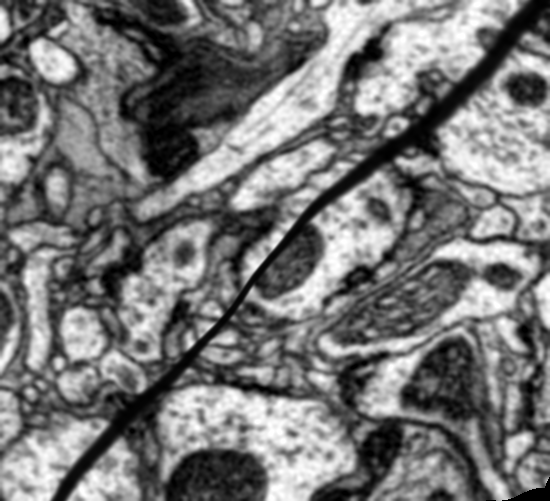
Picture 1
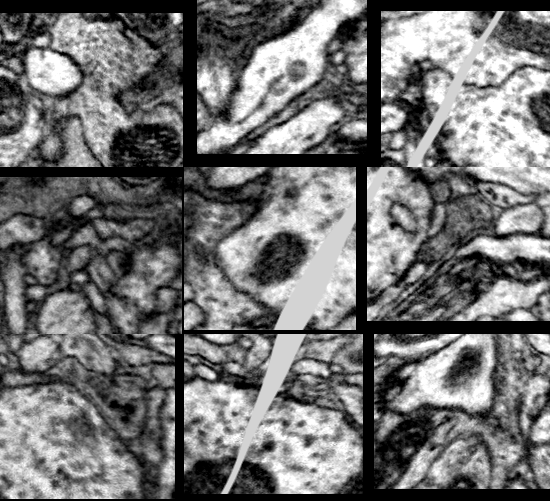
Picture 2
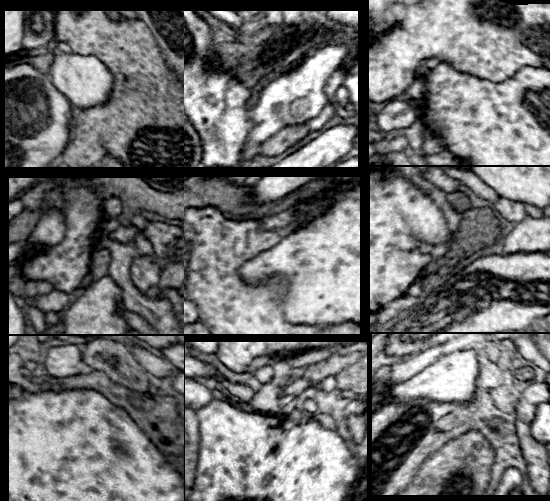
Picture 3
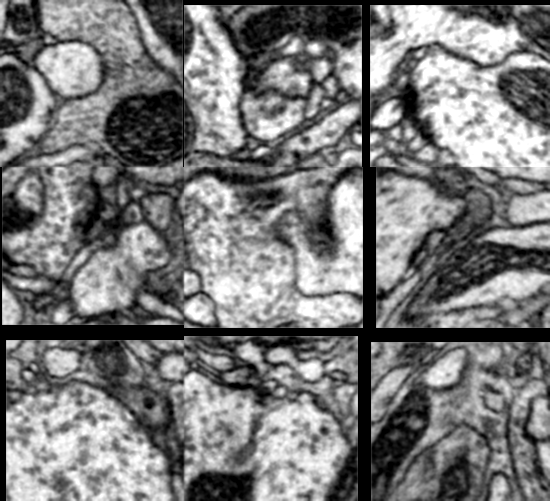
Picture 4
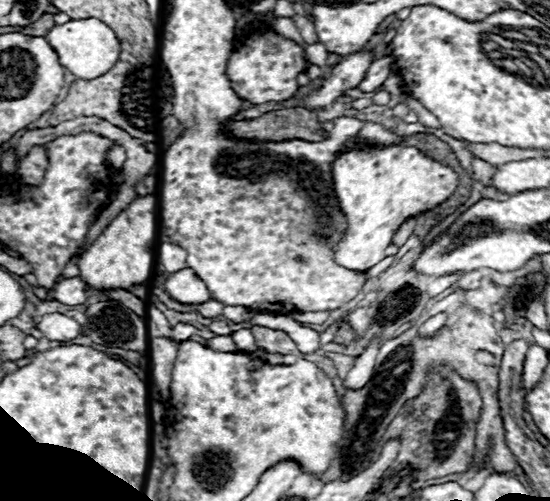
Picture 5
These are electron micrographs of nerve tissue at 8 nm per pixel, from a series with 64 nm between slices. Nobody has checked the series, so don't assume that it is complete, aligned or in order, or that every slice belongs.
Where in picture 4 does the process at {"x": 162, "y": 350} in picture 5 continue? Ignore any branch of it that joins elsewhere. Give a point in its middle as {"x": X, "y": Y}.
{"x": 181, "y": 397}

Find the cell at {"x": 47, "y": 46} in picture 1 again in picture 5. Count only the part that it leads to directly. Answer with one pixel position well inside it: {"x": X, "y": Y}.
{"x": 88, "y": 48}

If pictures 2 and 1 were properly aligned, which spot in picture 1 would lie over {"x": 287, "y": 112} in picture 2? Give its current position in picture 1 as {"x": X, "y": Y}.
{"x": 295, "y": 141}

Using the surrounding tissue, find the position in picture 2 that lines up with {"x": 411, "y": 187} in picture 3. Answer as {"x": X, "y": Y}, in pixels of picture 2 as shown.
{"x": 397, "y": 169}

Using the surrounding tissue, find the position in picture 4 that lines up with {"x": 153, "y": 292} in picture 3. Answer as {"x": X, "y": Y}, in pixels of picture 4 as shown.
{"x": 149, "y": 269}

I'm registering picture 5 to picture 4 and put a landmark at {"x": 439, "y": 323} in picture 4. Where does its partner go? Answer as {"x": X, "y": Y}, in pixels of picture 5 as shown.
{"x": 420, "y": 299}

